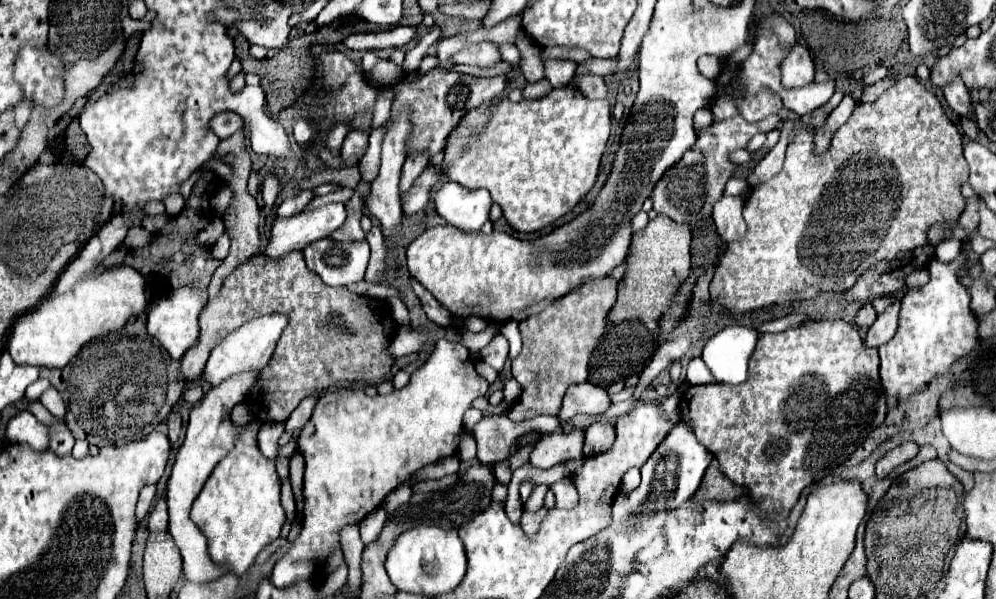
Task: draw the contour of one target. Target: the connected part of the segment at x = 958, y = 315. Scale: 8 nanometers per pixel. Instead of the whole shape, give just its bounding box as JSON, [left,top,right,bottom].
[878,252,978,400]

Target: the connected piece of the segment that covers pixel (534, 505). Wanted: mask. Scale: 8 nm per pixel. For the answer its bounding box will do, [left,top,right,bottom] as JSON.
[524,484,548,512]

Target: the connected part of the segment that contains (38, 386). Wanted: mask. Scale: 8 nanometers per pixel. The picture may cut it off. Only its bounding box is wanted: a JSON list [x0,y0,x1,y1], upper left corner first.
[26,380,50,400]

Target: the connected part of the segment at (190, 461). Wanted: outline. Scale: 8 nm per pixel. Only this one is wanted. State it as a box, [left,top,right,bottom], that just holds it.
[166,370,260,582]

